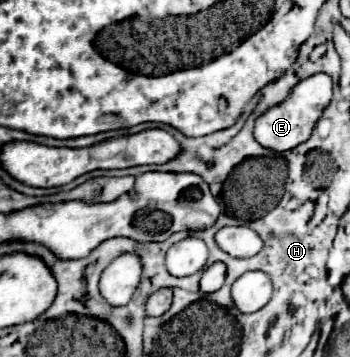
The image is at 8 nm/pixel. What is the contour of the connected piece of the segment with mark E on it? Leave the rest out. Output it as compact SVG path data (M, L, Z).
M318 73L312 75L308 79L302 79L286 97L286 101L270 107L266 113L262 113L256 121L254 121L254 139L272 151L288 151L294 149L296 145L304 143L316 121L320 119L324 107L330 103L332 99L332 79L326 73Z

